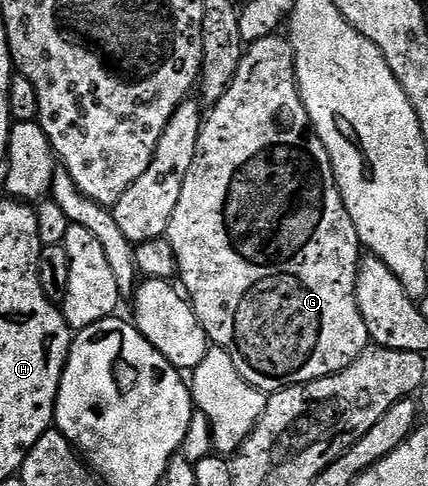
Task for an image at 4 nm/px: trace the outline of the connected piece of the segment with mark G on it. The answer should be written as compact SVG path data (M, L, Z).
M274 34L267 38L259 38L259 42L248 45L244 49L242 60L239 62L238 70L235 72L234 80L231 81L226 93L219 98L217 104L212 105L208 109L201 126L201 133L199 134L199 146L195 150L195 162L191 162L191 170L183 182L183 194L179 194L179 203L175 205L175 214L171 214L171 218L169 219L167 239L177 259L177 271L179 273L179 281L181 280L182 284L180 284L180 287L192 305L198 322L202 324L202 327L206 331L209 344L218 348L225 348L227 354L231 354L231 362L235 362L235 370L239 370L239 374L243 374L246 382L251 386L255 386L260 392L272 394L281 391L282 388L294 388L297 384L310 384L312 380L318 380L324 376L335 374L339 370L351 366L351 362L355 362L355 358L359 358L359 354L363 354L363 350L370 347L371 341L367 330L367 322L363 322L363 314L359 314L359 306L357 305L357 266L363 259L363 245L361 239L357 236L355 222L351 222L351 214L347 214L347 206L341 203L341 191L333 173L331 158L327 154L323 142L318 138L309 123L309 115L303 106L301 95L297 89L297 71L295 70L295 62L293 61L293 45L289 43L284 35Z

